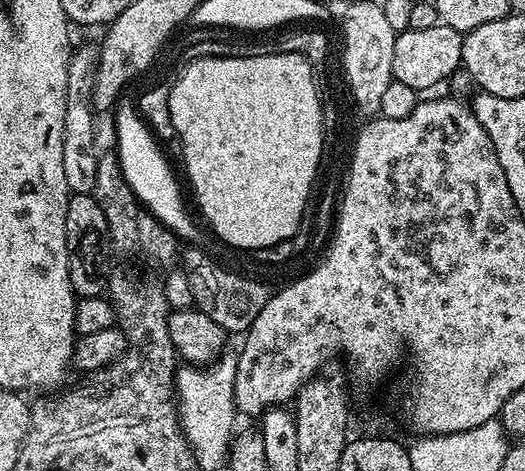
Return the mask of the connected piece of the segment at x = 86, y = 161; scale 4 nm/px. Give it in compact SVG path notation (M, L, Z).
M95 45L84 46L68 59L68 103L66 104L66 120L62 136L62 169L66 176L66 184L72 194L90 194L96 189L98 180L98 160L100 154L96 150L96 118L90 101L90 83L98 61L98 50Z

